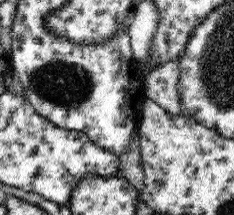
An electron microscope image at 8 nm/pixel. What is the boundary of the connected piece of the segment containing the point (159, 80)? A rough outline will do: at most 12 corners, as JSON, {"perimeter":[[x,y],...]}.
{"perimeter":[[180,51],[144,77],[145,95],[170,116],[184,113]]}

